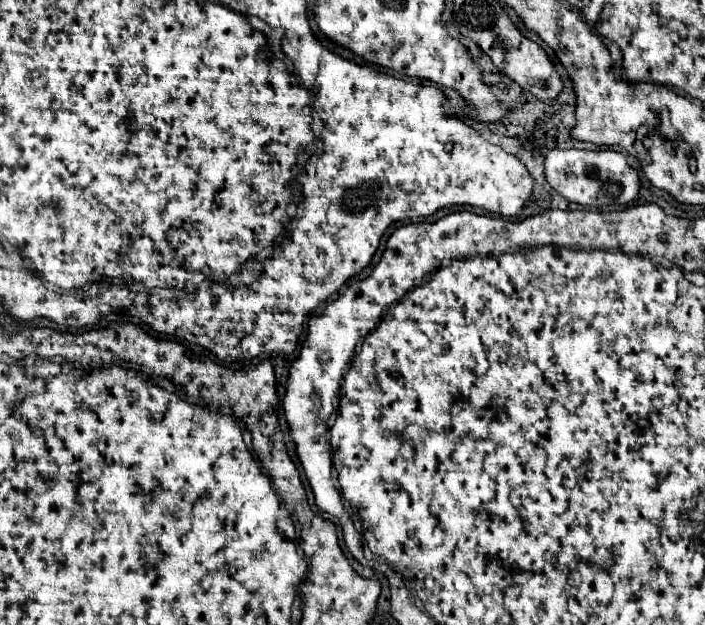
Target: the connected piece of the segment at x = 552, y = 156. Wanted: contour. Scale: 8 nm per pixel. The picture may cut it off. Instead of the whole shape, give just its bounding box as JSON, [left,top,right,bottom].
[545,149,639,209]

